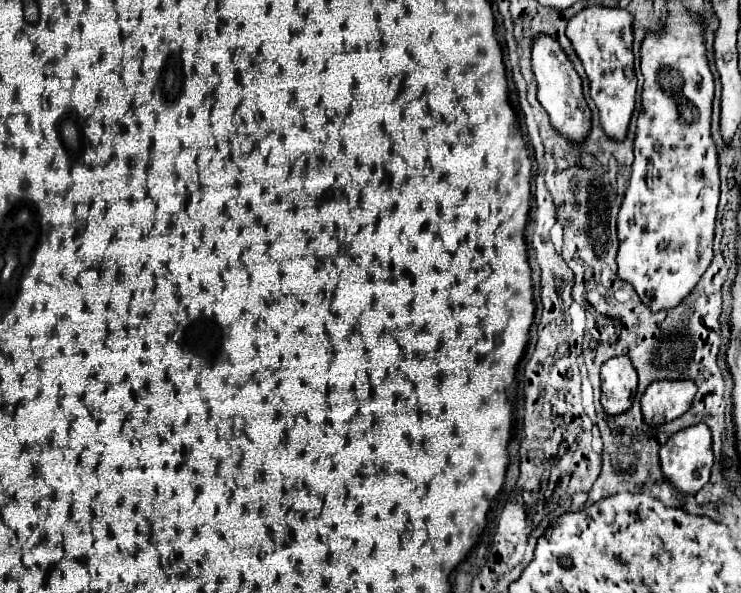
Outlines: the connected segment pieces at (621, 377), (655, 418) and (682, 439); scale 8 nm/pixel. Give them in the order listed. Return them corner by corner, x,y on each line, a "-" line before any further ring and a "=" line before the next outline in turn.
627,356
611,358
601,366
601,404
605,414
617,416
629,410
637,392
637,372
=
687,380
653,382
641,398
641,412
645,424
649,424
651,428
659,428
667,422
673,422
691,408
695,394
697,386
=
695,424
679,430
667,440
665,446
661,446
659,456
661,456
661,472
671,486
683,494
697,494
709,482
709,470
713,466
709,428
705,424

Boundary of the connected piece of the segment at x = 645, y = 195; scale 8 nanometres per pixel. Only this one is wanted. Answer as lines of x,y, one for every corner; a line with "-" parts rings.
669,2
665,32
647,34
641,46
641,72
645,76
645,84
641,112
637,118
635,160
617,220
617,276
633,286
649,310
661,312
675,308
709,268
719,202
717,152
709,134
715,84
707,66
701,24
697,16
687,12
679,2

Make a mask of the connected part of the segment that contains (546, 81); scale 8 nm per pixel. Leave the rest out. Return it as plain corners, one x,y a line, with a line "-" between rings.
547,34
533,36
533,72
537,80
537,98
551,118
551,126
557,134
567,138
573,146
583,146
591,132
591,110
583,98
583,84
573,64
561,50
559,42

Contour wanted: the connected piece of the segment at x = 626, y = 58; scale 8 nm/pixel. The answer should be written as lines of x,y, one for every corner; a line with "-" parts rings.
589,6
569,20
567,36
591,80
591,98
597,104
605,134
613,140
625,140
637,90
633,68
633,16
621,8

